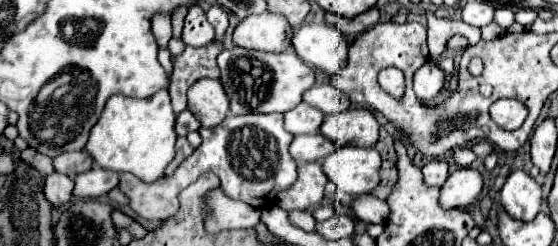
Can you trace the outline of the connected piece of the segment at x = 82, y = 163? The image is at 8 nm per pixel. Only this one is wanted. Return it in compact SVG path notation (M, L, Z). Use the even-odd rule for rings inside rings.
M86 150L60 154L52 162L54 162L54 170L68 176L68 178L74 178L76 174L82 174L82 172L90 170L92 164L94 164L94 160L90 158L90 154Z

